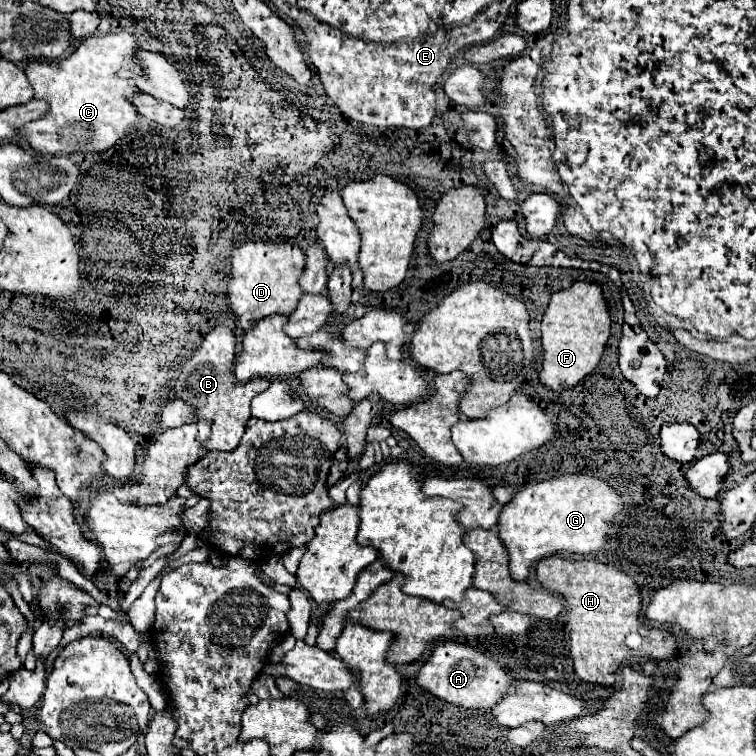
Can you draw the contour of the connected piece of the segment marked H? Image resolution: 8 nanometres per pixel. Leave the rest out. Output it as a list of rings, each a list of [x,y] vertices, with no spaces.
[[[546,557],[536,563],[536,579],[552,593],[558,593],[568,603],[568,619],[566,631],[570,635],[570,659],[574,665],[574,673],[580,681],[594,683],[594,685],[612,685],[614,675],[622,667],[642,665],[646,661],[662,661],[676,653],[676,641],[666,629],[646,629],[640,623],[640,597],[638,585],[620,569],[612,565],[604,565],[600,561],[568,561],[564,557]]]

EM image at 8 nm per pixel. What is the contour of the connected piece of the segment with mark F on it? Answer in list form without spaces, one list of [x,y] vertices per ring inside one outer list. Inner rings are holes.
[[[574,283],[570,289],[552,295],[542,317],[542,351],[544,361],[540,369],[540,383],[546,389],[572,389],[580,379],[594,371],[604,345],[610,335],[610,315],[602,299],[602,289],[594,283]]]

